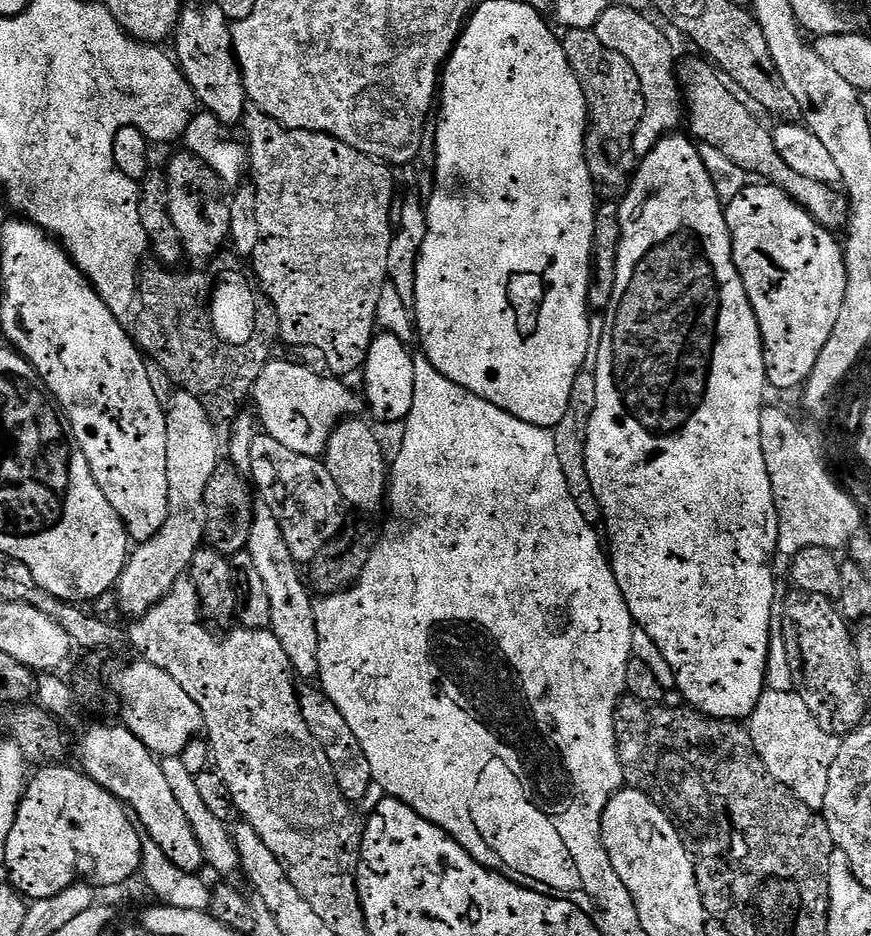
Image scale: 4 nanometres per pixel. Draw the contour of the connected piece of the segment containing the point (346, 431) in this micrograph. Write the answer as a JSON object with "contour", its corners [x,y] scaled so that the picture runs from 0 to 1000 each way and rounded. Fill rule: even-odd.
{"contour":[[[413,447],[392,452],[377,469],[377,480],[370,490],[379,502],[379,511],[388,515],[395,535],[418,547],[432,547],[443,538],[443,527],[448,521],[448,491],[441,488],[441,479],[426,457],[428,454],[423,453],[417,453]]]}

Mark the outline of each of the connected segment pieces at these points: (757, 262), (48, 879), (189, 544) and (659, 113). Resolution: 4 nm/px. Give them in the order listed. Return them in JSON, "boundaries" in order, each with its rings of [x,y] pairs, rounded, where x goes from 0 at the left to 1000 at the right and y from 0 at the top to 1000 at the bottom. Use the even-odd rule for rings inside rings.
{"boundaries":[[[[881,194],[860,196],[859,200],[852,203],[852,207],[847,207],[847,212],[843,212],[834,219],[831,232],[836,238],[840,255],[843,284],[856,306],[861,327],[870,340],[873,360],[877,366],[877,394],[882,410],[885,413],[897,415],[900,419],[907,418],[908,415],[915,413],[914,416],[917,416],[928,409],[930,400],[935,395],[935,387],[939,387],[939,378],[944,378],[944,370],[948,370],[948,365],[953,365],[953,361],[958,357],[958,348],[962,344],[962,335],[967,335],[967,318],[971,318],[971,297],[974,294],[971,293],[971,280],[969,279],[969,266],[966,257],[963,255],[960,257],[955,253],[959,251],[952,245],[945,244],[921,220],[916,220],[916,216],[912,216],[896,201],[890,201],[889,198]]],[[[47,819],[42,824],[46,826],[33,832],[25,857],[18,863],[16,887],[11,887],[11,895],[7,895],[7,925],[3,931],[9,935],[8,943],[33,964],[62,959],[62,955],[71,955],[71,951],[91,940],[111,950],[129,949],[132,944],[145,943],[155,932],[157,935],[162,931],[165,897],[148,864],[138,858],[134,850],[127,850],[121,842],[113,840],[113,835],[98,829],[91,819],[73,819]]],[[[210,417],[199,418],[197,428],[191,435],[191,519],[193,520],[193,544],[191,558],[186,558],[186,566],[177,571],[177,575],[157,580],[150,587],[147,604],[140,609],[131,629],[131,638],[138,650],[150,660],[165,658],[184,640],[204,622],[204,618],[216,611],[223,592],[237,577],[237,519],[246,506],[248,497],[255,491],[255,474],[248,471],[249,454],[237,442],[232,429],[223,425],[223,421]]],[[[698,7],[691,19],[687,19],[682,32],[699,53],[710,53],[710,58],[714,58],[714,62],[728,71],[728,79],[732,79],[732,88],[737,88],[742,118],[728,143],[728,160],[731,168],[744,167],[758,150],[773,144],[780,138],[776,136],[784,134],[788,128],[788,112],[778,80],[778,59],[772,52],[766,36],[751,22],[743,21],[737,14],[729,13],[726,9]]]]}

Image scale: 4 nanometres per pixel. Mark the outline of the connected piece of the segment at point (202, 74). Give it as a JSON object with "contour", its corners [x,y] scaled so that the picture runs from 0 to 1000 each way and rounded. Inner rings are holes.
{"contour":[[[239,2],[235,9],[212,7],[200,35],[201,43],[201,63],[206,67],[207,76],[215,83],[217,92],[223,96],[228,114],[235,121],[248,124],[261,135],[274,134],[287,114],[287,108],[285,94],[280,90],[280,79],[276,75],[274,65],[271,64],[271,51],[266,48],[266,31],[259,15],[255,15],[255,11],[247,2]]]}

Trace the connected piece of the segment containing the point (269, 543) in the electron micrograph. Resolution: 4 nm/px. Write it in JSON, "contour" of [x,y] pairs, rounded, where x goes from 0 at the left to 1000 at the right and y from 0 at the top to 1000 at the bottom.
{"contour":[[[295,537],[289,544],[289,561],[282,589],[287,596],[292,596],[292,606],[296,608],[301,623],[305,626],[305,636],[310,638],[310,673],[317,678],[319,686],[324,686],[324,694],[328,694],[328,703],[333,703],[336,718],[344,724],[363,724],[366,723],[367,717],[361,637],[339,596],[333,592],[333,583],[328,583],[324,562],[311,537],[302,537]]]}

